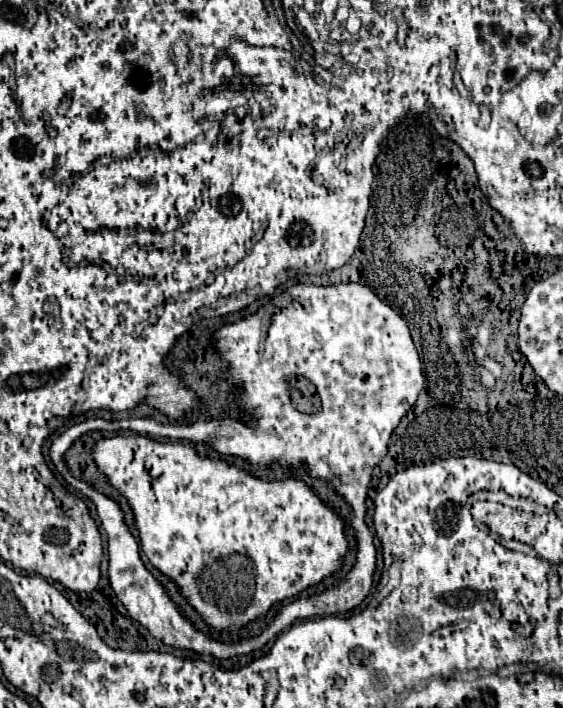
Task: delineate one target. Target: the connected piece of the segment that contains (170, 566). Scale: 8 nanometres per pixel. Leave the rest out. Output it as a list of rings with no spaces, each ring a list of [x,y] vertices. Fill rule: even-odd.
[[[126,434],[126,436],[114,436],[114,438],[102,438],[96,442],[94,446],[94,460],[98,464],[98,468],[106,474],[106,478],[110,480],[112,486],[116,486],[128,500],[132,512],[134,512],[134,522],[136,528],[140,532],[140,540],[142,540],[142,550],[146,552],[148,560],[170,580],[174,580],[182,594],[190,600],[190,604],[202,614],[202,618],[206,620],[206,624],[210,628],[222,630],[222,628],[242,628],[252,620],[262,618],[272,604],[296,596],[302,590],[306,590],[310,584],[318,584],[322,578],[334,574],[340,570],[342,566],[342,556],[348,550],[346,544],[346,536],[344,536],[344,524],[340,520],[340,516],[326,504],[322,502],[302,480],[296,478],[288,478],[288,480],[260,480],[256,476],[250,476],[234,466],[224,464],[222,460],[212,460],[212,458],[200,458],[196,454],[196,450],[188,444],[180,444],[180,442],[158,442],[140,434]]]

